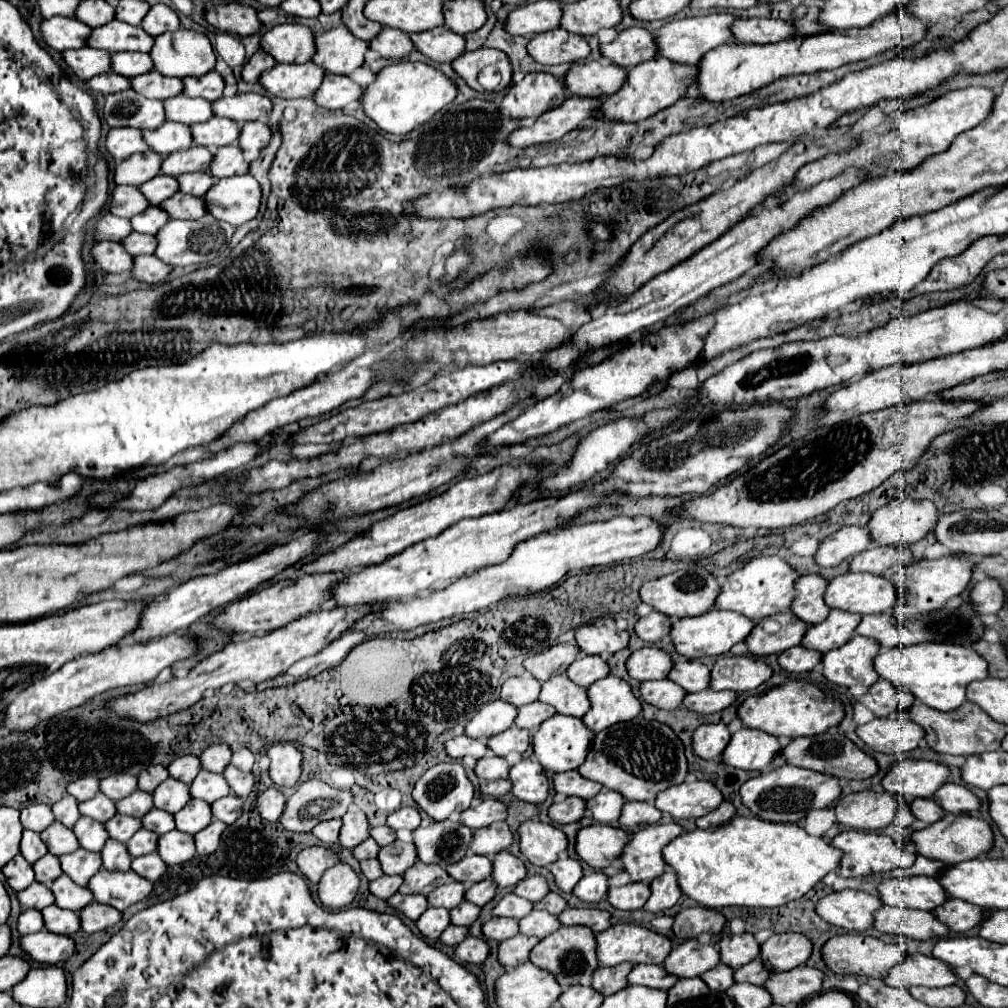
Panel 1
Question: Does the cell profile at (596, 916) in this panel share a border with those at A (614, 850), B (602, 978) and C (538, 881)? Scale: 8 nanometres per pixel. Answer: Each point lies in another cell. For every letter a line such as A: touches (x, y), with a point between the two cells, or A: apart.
A: apart
B: apart
C: apart

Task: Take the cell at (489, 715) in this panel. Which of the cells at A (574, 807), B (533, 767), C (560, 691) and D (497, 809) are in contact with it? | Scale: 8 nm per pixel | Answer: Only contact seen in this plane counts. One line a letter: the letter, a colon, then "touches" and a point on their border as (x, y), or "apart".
A: apart
B: apart
C: apart
D: apart

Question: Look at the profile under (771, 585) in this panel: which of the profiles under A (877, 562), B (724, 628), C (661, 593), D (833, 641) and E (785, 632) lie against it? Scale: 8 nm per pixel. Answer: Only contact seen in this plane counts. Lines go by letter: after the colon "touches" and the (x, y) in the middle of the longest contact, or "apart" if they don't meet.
A: apart
B: touches (736, 612)
C: touches (717, 596)
D: apart
E: touches (773, 614)

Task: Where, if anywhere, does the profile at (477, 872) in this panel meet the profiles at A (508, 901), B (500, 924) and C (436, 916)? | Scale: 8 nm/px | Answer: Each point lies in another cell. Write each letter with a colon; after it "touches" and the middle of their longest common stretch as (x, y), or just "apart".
A: apart
B: apart
C: apart

